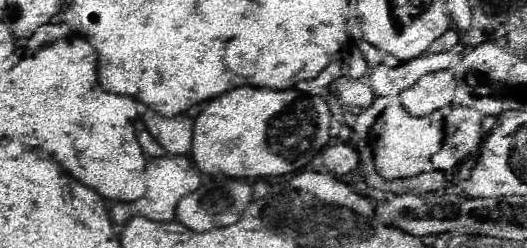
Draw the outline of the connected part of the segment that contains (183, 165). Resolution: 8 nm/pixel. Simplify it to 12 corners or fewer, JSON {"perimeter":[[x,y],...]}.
{"perimeter":[[187,158],[147,164],[147,192],[117,202],[111,216],[169,222],[177,200],[199,186]]}

